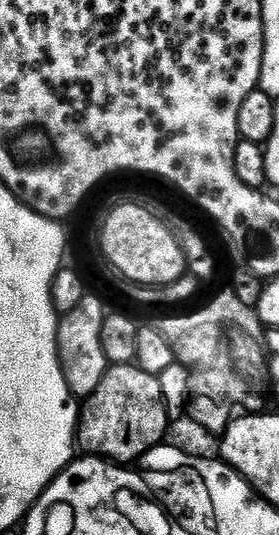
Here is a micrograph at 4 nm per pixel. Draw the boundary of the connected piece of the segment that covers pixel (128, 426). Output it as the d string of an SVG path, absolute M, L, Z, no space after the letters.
M134 363L116 364L108 367L105 378L101 378L101 384L97 386L97 390L93 390L93 394L82 401L77 444L86 455L98 456L108 462L126 466L138 460L150 448L164 443L166 436L163 435L166 434L167 427L169 427L167 407L161 394L159 377L141 370Z

